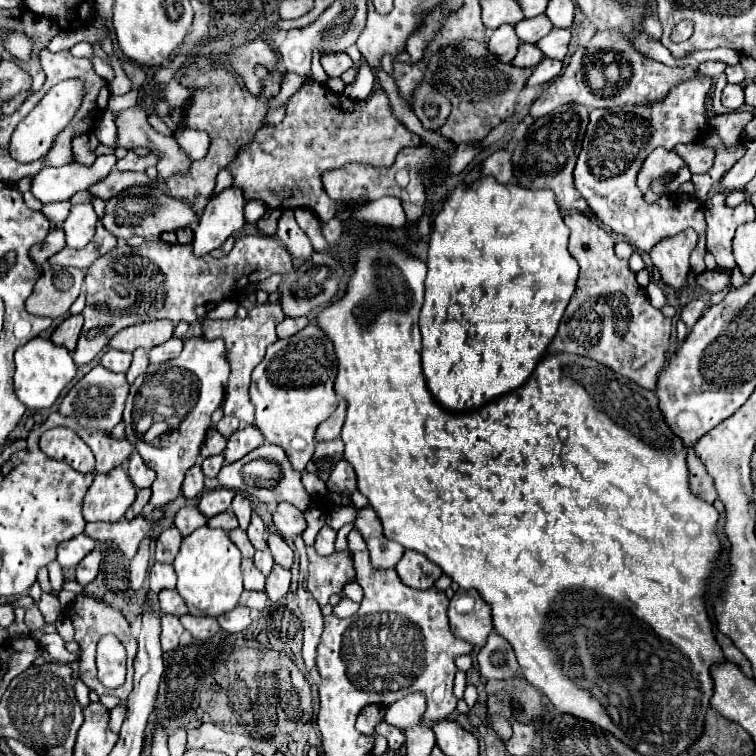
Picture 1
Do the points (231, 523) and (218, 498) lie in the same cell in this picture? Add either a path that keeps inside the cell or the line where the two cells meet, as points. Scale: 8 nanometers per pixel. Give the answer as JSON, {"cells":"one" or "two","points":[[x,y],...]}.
{"cells":"two","points":[[208,518],[217,516],[219,513],[224,513],[225,511],[232,510]]}

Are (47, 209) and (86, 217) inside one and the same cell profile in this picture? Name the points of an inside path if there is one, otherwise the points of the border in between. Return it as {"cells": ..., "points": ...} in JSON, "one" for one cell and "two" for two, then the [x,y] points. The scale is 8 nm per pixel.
{"cells":"two","points":[[61,227],[62,224],[65,222],[65,219],[67,219],[67,217],[69,216],[72,206]]}

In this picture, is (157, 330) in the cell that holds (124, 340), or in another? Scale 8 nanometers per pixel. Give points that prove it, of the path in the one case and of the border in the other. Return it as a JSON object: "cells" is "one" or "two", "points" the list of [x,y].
{"cells":"one","points":[[140,334]]}

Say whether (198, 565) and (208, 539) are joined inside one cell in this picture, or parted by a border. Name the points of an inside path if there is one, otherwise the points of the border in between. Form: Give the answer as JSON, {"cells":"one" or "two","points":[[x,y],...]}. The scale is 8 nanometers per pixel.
{"cells":"one","points":[[204,552]]}

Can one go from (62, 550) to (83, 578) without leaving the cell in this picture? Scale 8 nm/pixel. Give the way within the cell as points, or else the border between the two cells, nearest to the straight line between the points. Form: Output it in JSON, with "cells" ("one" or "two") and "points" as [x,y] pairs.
{"cells":"two","points":[[73,570],[91,551],[93,551],[93,549],[96,549],[96,546],[100,545]]}

